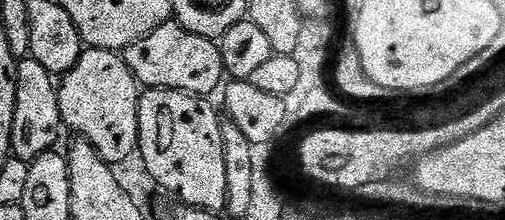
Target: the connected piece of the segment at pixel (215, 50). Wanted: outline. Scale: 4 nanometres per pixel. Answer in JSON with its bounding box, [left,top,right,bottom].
[124,20,227,96]

